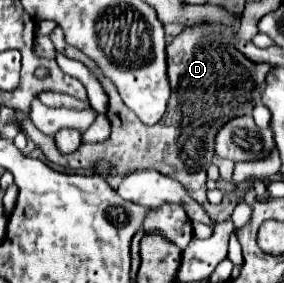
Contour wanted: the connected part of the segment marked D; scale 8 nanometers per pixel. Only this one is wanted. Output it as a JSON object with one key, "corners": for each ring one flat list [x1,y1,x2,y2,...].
{"corners":[[221,22,195,24,183,28,183,32,173,38,173,42,167,46,167,76,171,82,171,100,165,112,165,120,153,126,141,124,141,120,137,120,137,116,129,112,129,108,125,108,119,92,115,92,113,88,113,82,105,80,105,76,101,76,101,70,93,66,81,50,65,42,65,34,61,32,61,28,55,28,49,38,55,44,57,52,85,62,91,72,99,76,109,94,107,118,111,122,111,136,105,142,83,144,71,154,61,154,53,142,53,136,45,136,43,132,39,132,29,118,17,122,17,128,35,142,35,146,45,154,49,162,65,168,85,168,95,172,97,162,107,160,109,164,113,164,113,172,109,176,121,178,143,168,153,168,185,184,187,194,205,208,211,220,219,223,231,218,235,206,241,202,241,196,245,192,243,186,247,186,247,182,239,184,237,190,225,196,221,204,213,205,207,202,205,180,207,168,213,158,213,136,217,134,217,128,221,128,221,124,229,122,233,116,253,112,255,104,261,100,261,90,265,88,267,76,261,74,261,68,257,68,257,64,241,64,241,52,235,46,233,28]]}

